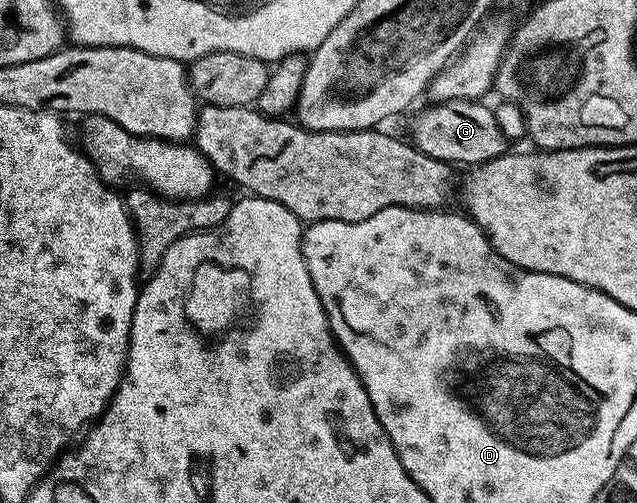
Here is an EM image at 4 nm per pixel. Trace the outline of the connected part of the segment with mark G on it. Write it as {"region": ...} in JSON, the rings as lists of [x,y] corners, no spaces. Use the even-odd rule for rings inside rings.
{"region":[[[476,100],[441,102],[422,111],[412,122],[413,145],[434,159],[453,165],[480,165],[507,153],[510,142],[497,126],[495,111]]]}

